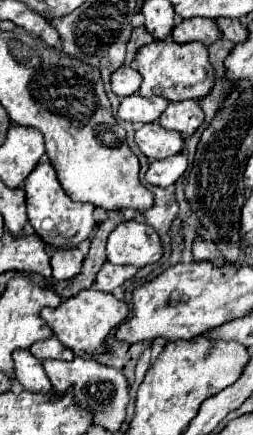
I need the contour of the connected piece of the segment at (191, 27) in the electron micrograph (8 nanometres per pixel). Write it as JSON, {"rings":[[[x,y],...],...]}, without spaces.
{"rings":[[[197,17],[195,21],[183,21],[179,23],[173,33],[171,39],[175,43],[191,43],[191,41],[201,41],[203,45],[211,45],[221,37],[221,31],[217,27],[215,21],[211,19],[201,19]]]}

